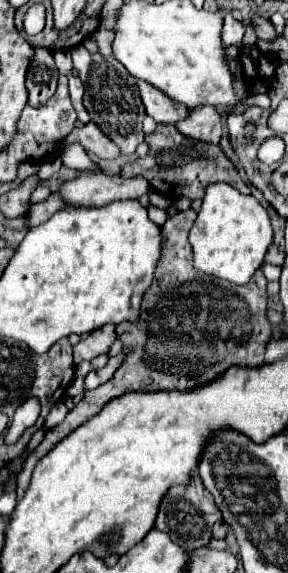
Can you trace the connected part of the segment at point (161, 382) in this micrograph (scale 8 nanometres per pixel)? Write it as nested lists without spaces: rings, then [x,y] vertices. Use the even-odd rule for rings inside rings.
[[[186,209],[170,217],[162,225],[162,237],[164,237],[162,255],[156,263],[152,285],[144,293],[140,315],[136,321],[122,321],[116,327],[118,339],[124,343],[124,347],[130,349],[130,355],[110,381],[102,383],[94,391],[86,391],[80,403],[66,415],[66,419],[54,429],[50,429],[44,441],[30,453],[30,457],[26,459],[26,467],[16,477],[18,499],[28,489],[36,461],[40,461],[58,441],[62,441],[76,427],[86,423],[90,417],[98,415],[108,401],[130,391],[186,393],[218,379],[230,367],[262,365],[264,347],[266,341],[270,339],[270,323],[266,319],[266,277],[258,269],[254,277],[240,287],[228,281],[220,281],[216,277],[198,275],[190,261],[190,243],[188,243],[188,231],[194,219],[196,211]],[[262,319],[266,319],[264,331],[258,333],[244,331],[260,327],[258,323],[264,323]]]

